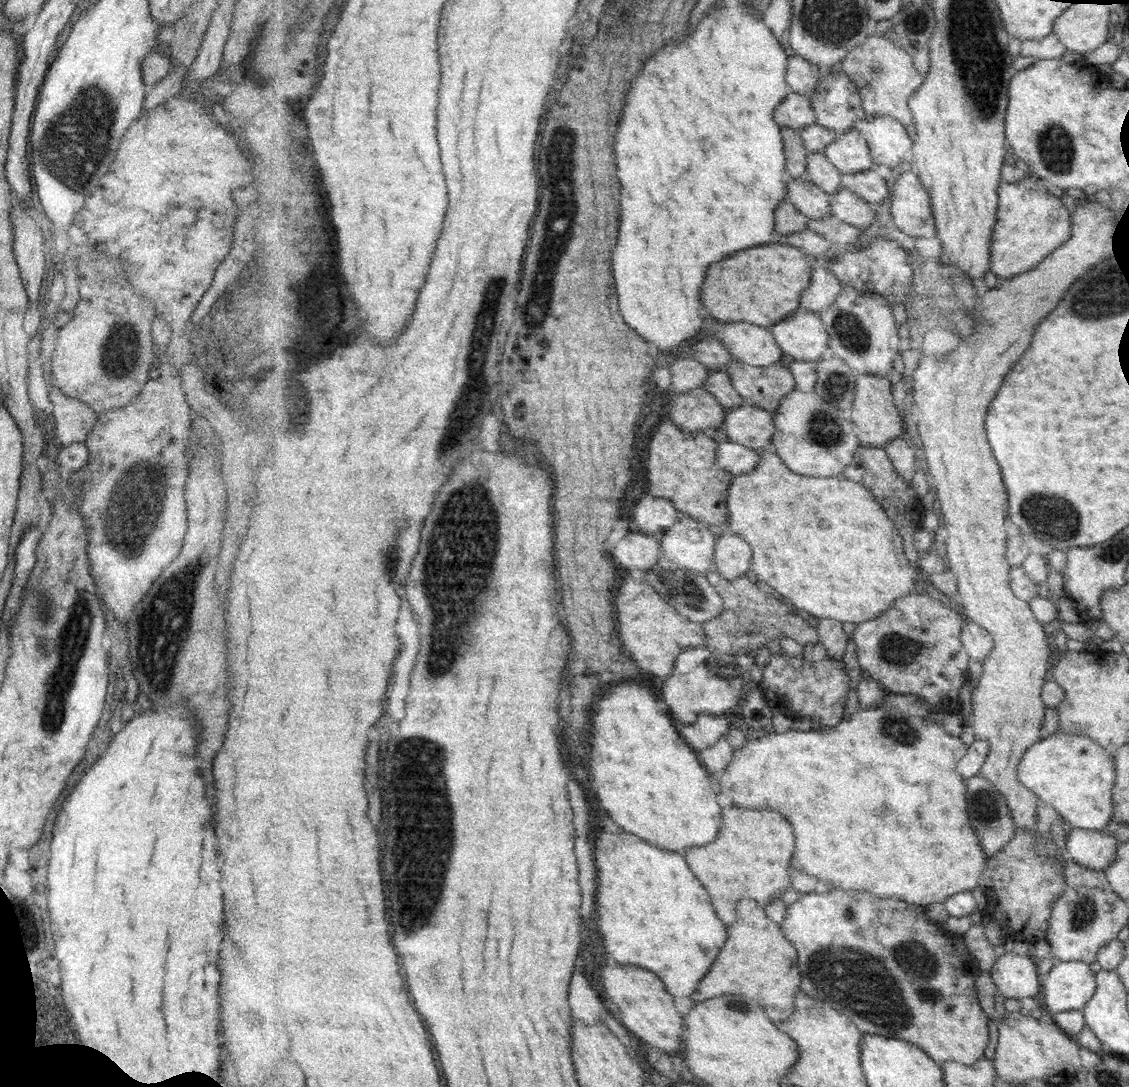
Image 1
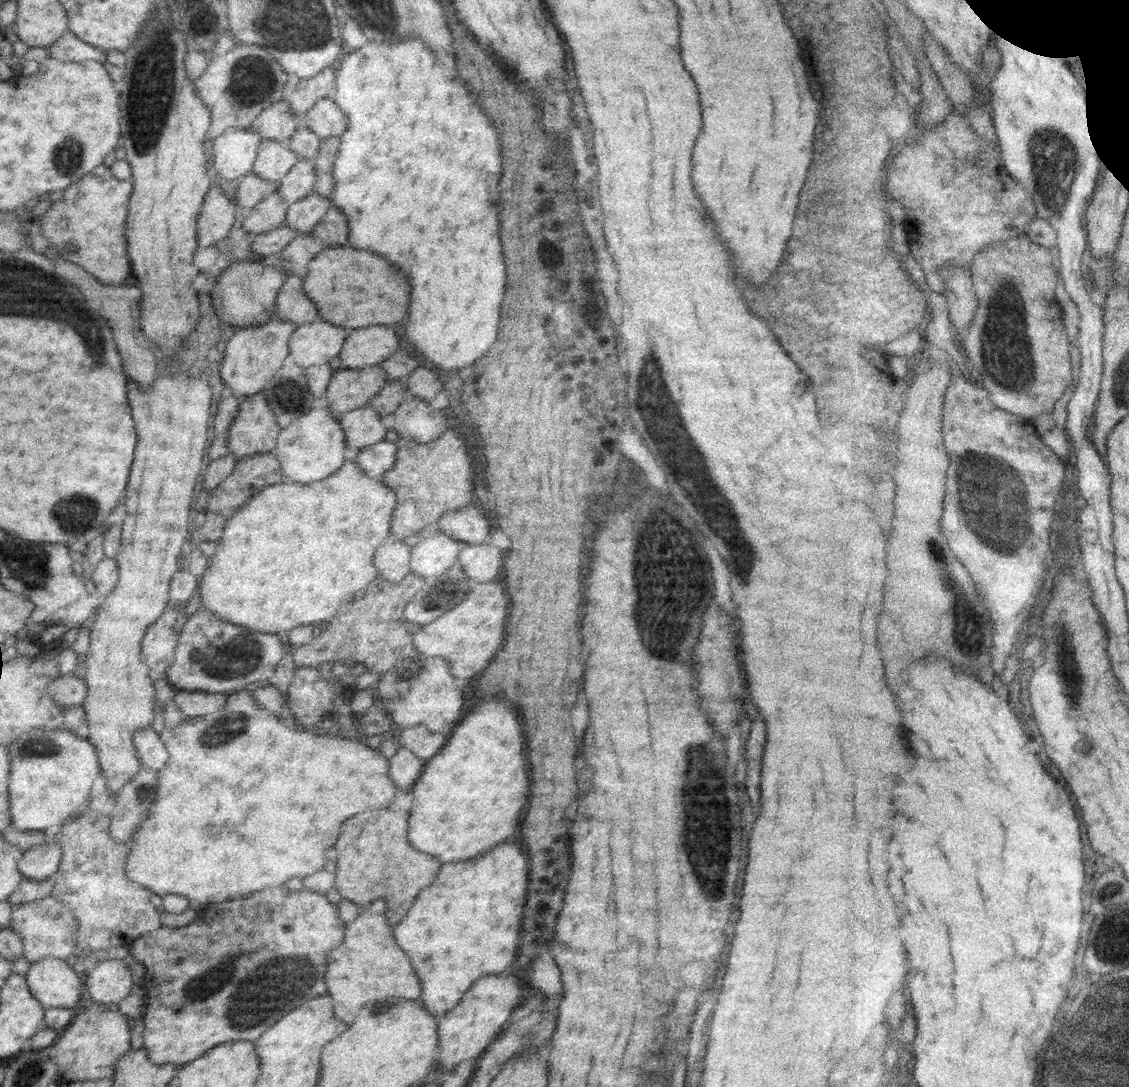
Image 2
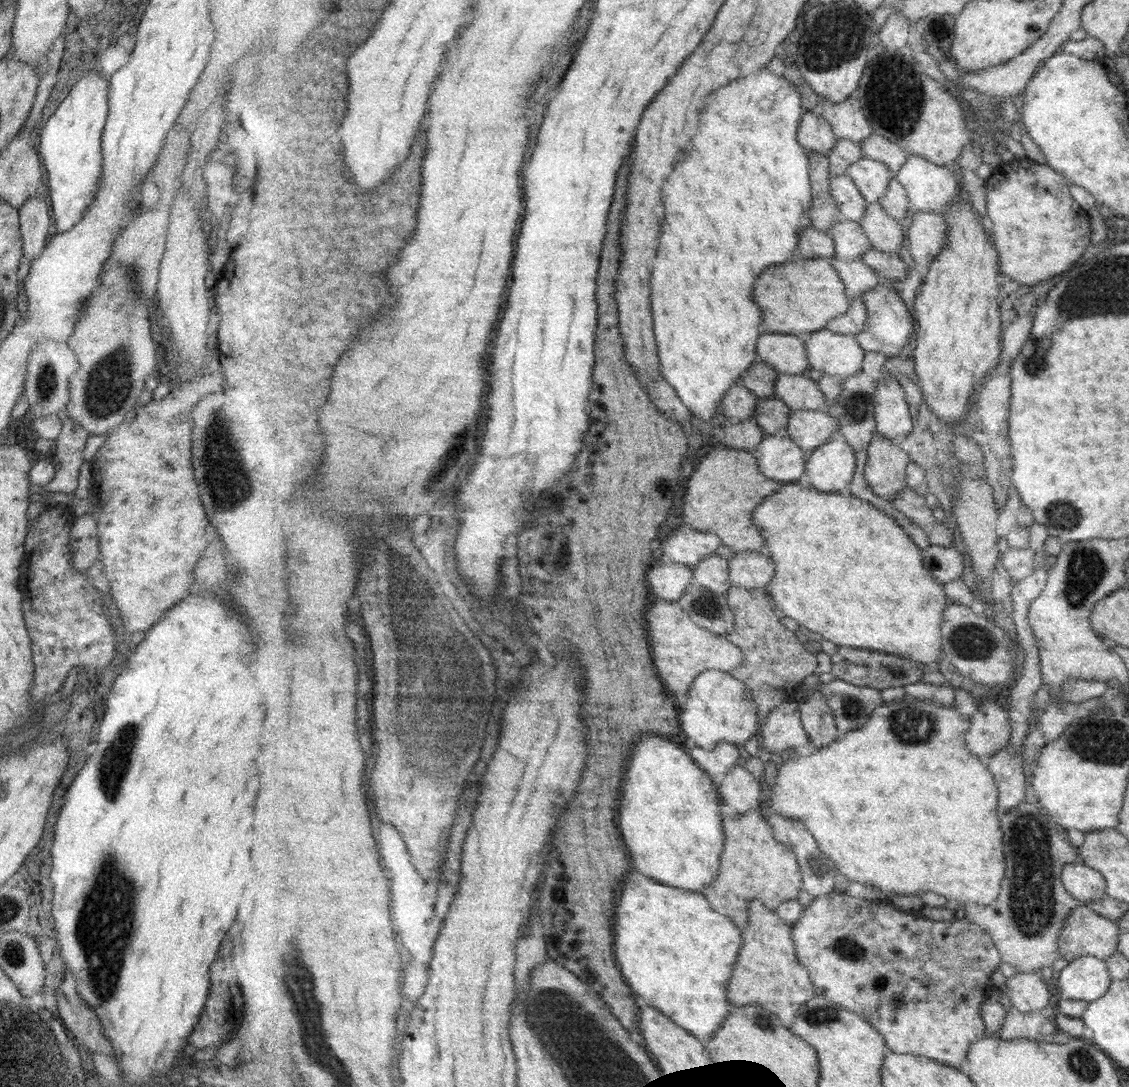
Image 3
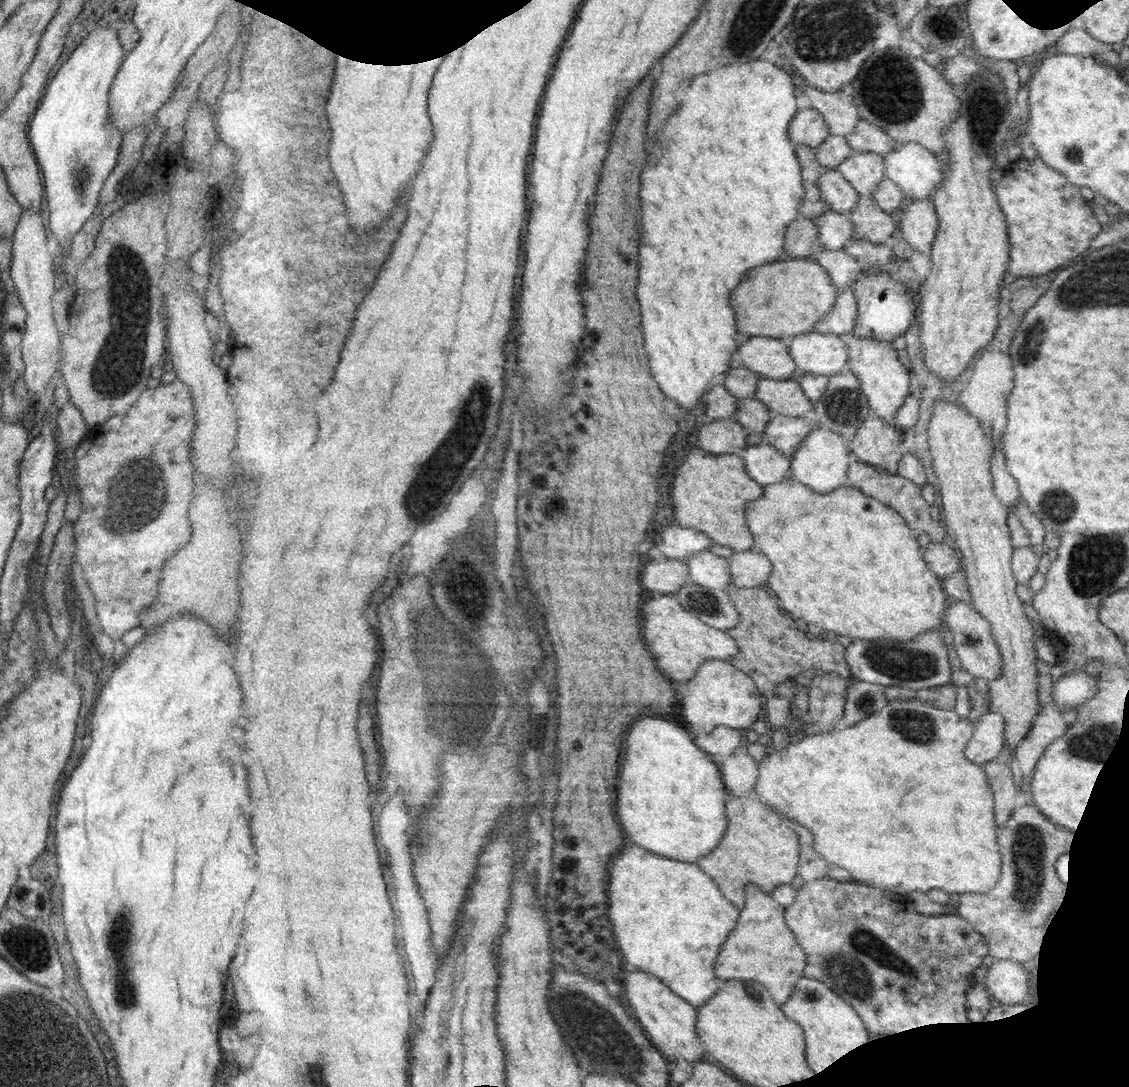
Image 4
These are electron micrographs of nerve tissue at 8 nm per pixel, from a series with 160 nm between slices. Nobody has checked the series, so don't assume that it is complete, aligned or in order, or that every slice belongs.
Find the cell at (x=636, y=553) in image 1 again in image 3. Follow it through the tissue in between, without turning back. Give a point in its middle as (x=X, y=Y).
(x=669, y=582)

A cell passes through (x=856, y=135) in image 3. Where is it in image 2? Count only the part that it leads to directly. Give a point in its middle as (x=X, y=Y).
(x=301, y=98)

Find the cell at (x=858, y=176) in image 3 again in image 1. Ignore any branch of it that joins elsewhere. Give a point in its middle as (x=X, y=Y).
(x=851, y=153)

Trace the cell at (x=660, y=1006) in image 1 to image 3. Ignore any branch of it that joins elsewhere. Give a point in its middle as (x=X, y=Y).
(x=686, y=1062)

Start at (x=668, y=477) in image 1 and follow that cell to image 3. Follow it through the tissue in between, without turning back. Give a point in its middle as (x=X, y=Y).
(x=728, y=487)

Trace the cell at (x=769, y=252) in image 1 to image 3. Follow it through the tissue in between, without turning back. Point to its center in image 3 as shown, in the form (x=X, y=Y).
(x=799, y=299)

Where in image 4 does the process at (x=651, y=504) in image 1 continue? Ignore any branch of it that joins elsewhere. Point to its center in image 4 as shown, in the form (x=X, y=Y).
(x=681, y=544)

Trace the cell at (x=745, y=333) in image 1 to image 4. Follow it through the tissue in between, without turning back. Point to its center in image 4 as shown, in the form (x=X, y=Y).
(x=770, y=358)

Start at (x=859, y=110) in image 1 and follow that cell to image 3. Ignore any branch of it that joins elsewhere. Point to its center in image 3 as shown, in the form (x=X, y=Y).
(x=878, y=148)

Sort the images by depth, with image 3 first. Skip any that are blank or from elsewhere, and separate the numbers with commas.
3, 4, 2, 1

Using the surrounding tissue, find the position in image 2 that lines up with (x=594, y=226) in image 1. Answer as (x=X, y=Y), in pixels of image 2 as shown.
(x=534, y=226)

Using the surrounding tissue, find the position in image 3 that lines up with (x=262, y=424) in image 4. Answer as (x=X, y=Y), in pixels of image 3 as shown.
(x=259, y=431)

